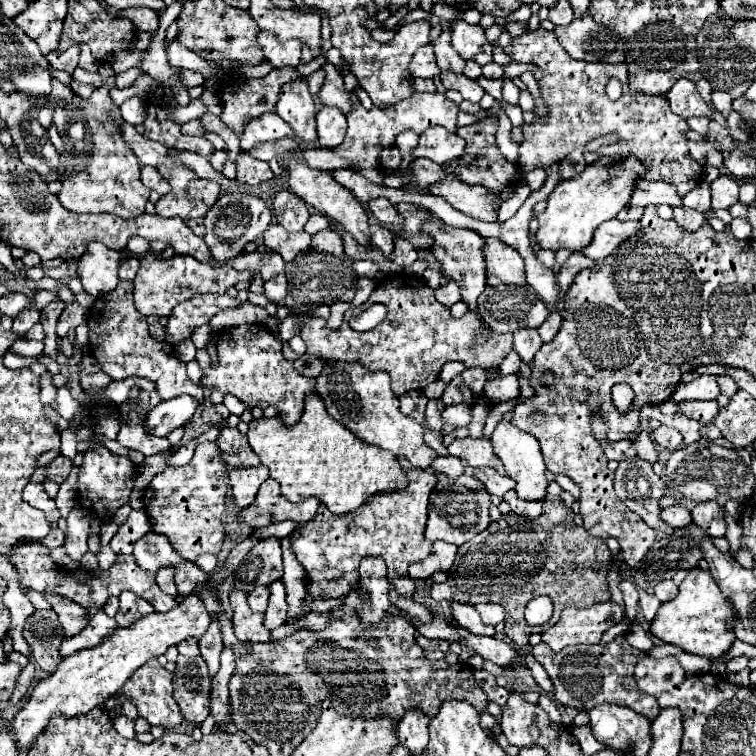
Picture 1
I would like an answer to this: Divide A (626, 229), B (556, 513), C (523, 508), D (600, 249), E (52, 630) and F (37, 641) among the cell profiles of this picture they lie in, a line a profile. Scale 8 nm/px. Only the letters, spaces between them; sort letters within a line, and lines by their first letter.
A D
B
C
E F

